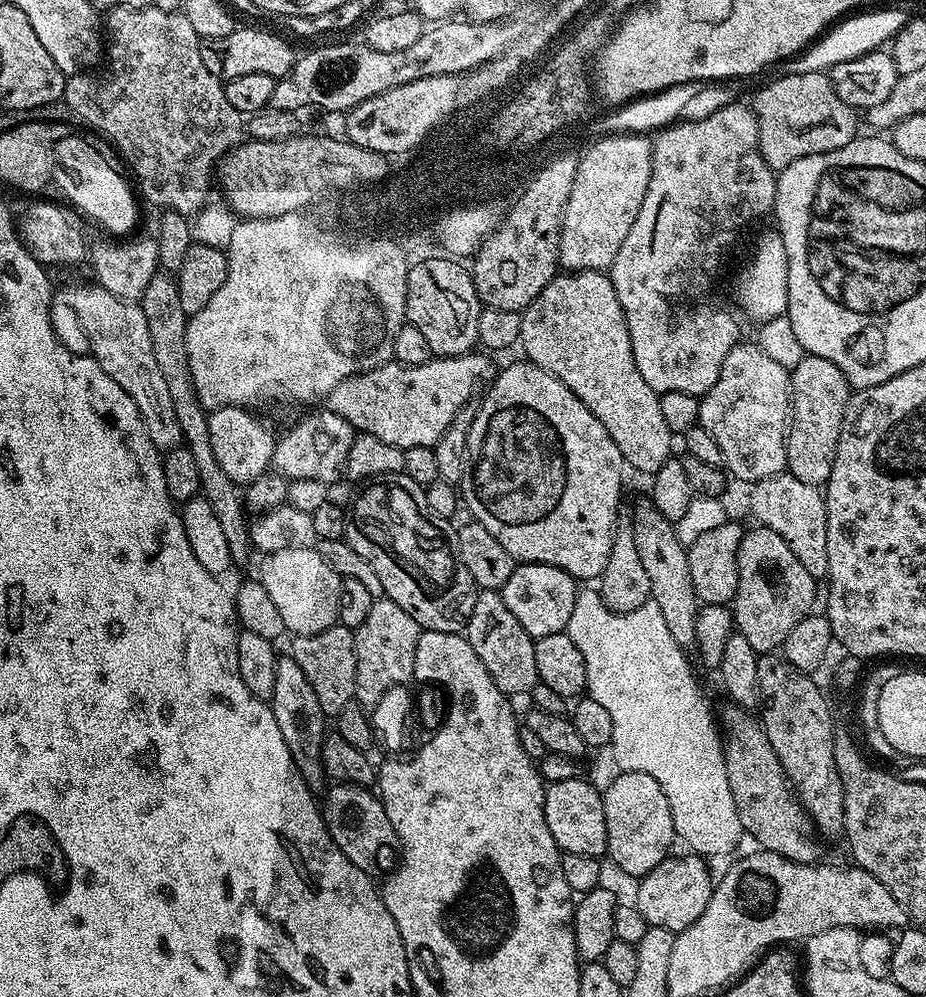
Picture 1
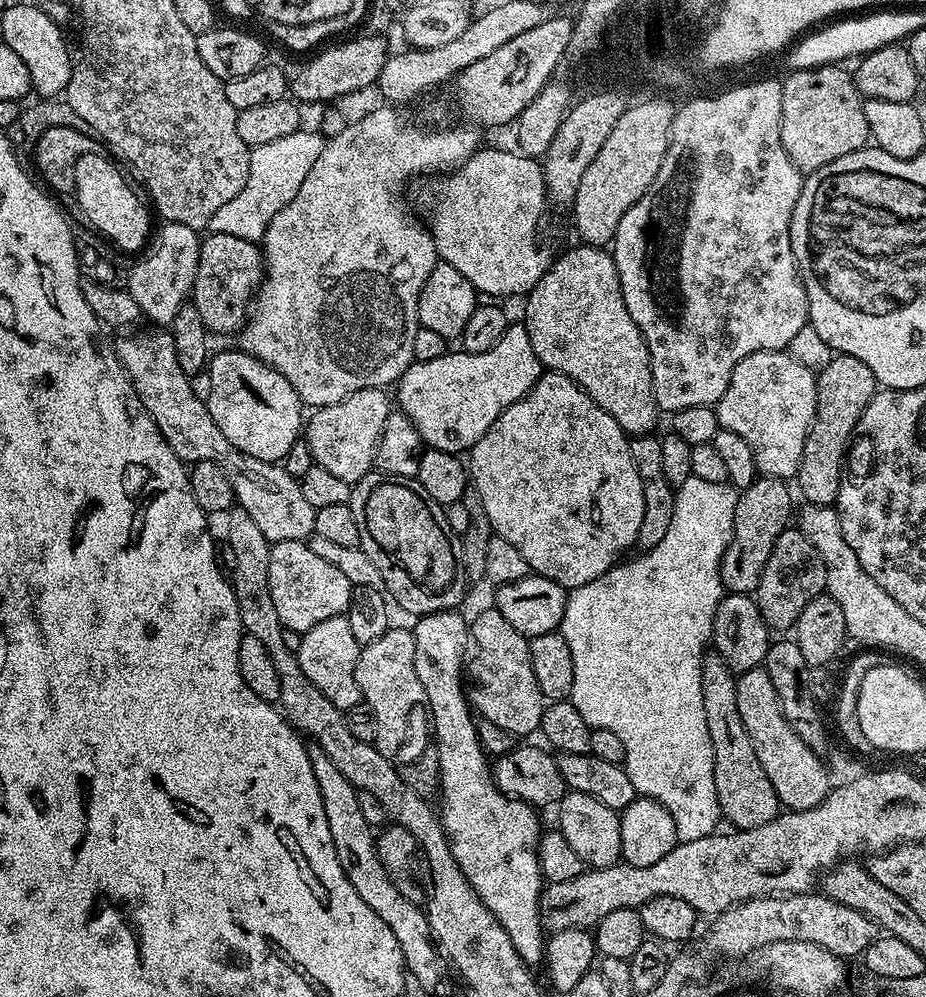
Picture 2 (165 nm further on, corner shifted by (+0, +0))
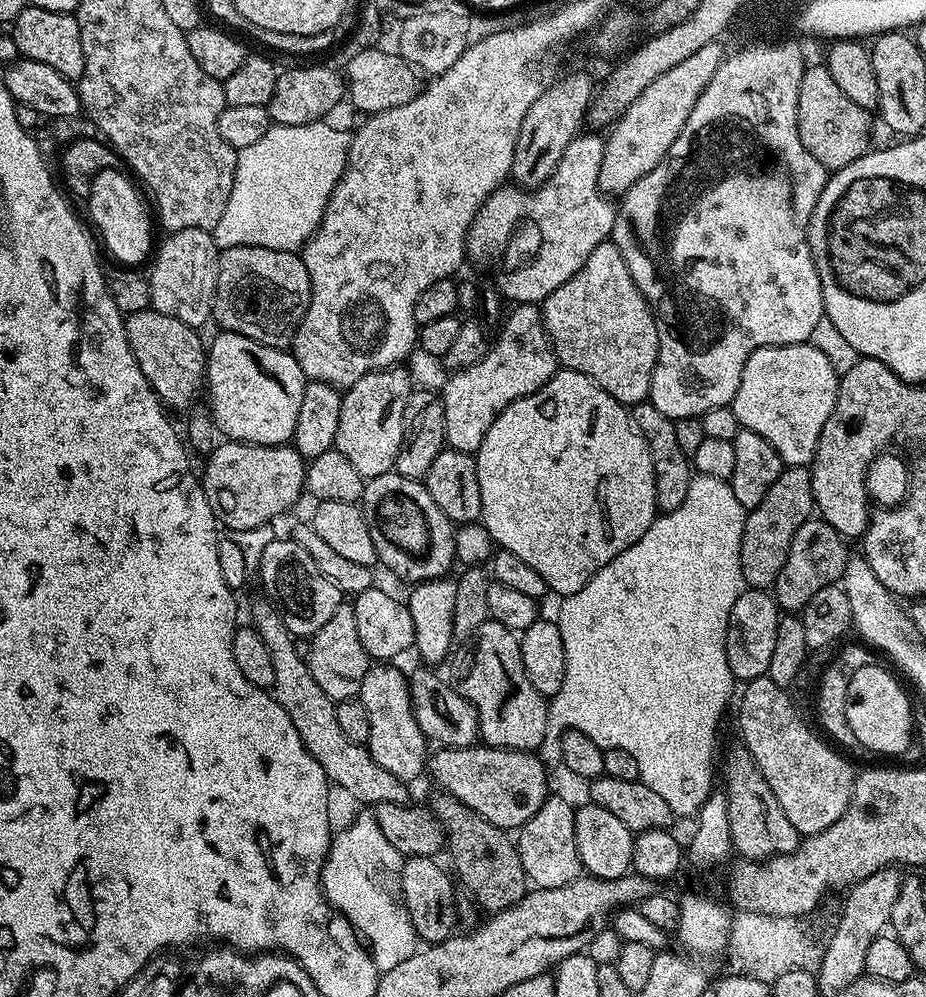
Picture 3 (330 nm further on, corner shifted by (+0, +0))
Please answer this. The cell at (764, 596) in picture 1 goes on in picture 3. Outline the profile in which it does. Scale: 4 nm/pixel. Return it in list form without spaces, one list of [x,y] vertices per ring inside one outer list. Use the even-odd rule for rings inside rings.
[[[809,518],[805,524],[798,526],[798,534],[794,534],[786,566],[782,566],[774,585],[776,603],[785,613],[803,613],[804,607],[810,598],[814,598],[814,594],[818,594],[818,590],[827,584],[843,581],[850,555],[850,549],[844,544],[847,543],[836,533],[834,526],[819,518]]]

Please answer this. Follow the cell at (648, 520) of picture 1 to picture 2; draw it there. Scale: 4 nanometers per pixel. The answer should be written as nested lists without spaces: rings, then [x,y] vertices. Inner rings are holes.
[[[719,654],[705,655],[702,662],[702,711],[706,714],[706,730],[710,730],[714,750],[714,790],[718,794],[721,817],[727,823],[729,820],[732,823],[729,825],[736,830],[766,826],[766,822],[780,815],[782,805],[774,786],[770,786],[770,778],[766,778],[766,770],[762,770],[762,762],[758,762],[758,753],[742,723],[742,714],[738,714],[736,676]]]

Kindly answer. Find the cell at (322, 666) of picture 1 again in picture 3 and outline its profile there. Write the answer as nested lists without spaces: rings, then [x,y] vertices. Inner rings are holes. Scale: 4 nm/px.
[[[341,602],[338,610],[334,610],[334,618],[322,626],[310,637],[310,658],[308,669],[314,674],[314,682],[334,702],[342,700],[354,700],[359,697],[362,678],[366,678],[370,667],[370,658],[358,639],[358,625],[354,619],[354,610],[351,603]]]

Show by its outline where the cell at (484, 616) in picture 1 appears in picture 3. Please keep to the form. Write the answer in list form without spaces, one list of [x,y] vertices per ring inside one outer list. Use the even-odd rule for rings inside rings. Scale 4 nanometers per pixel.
[[[489,618],[486,623],[476,632],[471,641],[472,653],[468,656],[468,669],[464,677],[458,683],[460,695],[465,696],[476,708],[480,719],[480,740],[489,748],[509,748],[515,752],[536,752],[544,743],[548,733],[548,717],[550,704],[545,696],[538,694],[526,678],[526,666],[522,666],[522,650],[520,638],[498,621]]]

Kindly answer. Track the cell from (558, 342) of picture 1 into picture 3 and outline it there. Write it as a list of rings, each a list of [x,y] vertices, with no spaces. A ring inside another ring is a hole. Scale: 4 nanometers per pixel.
[[[605,242],[594,246],[594,254],[586,258],[586,266],[582,266],[582,270],[578,270],[570,282],[562,282],[554,294],[543,300],[542,311],[544,329],[552,349],[556,351],[557,361],[563,367],[586,374],[619,404],[631,406],[645,403],[649,399],[654,366],[658,362],[656,319],[646,298],[638,286],[634,286],[634,278],[630,278],[630,270],[626,270],[626,262],[616,244]]]

